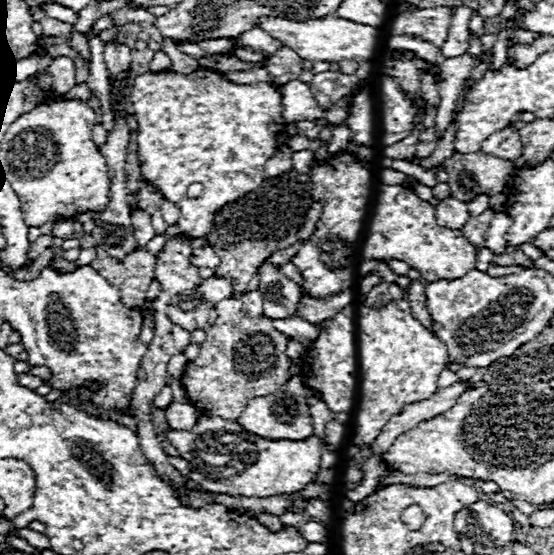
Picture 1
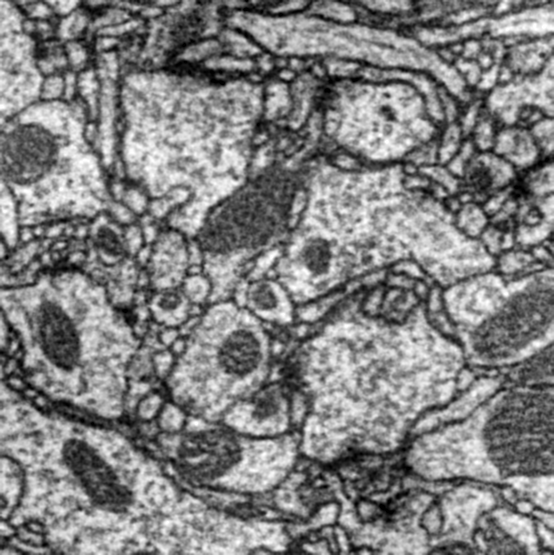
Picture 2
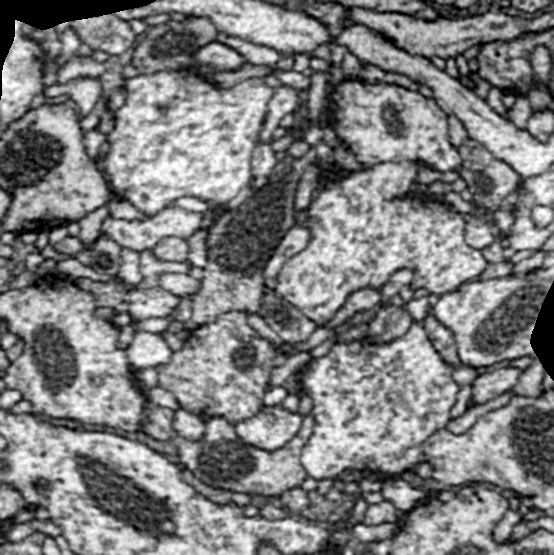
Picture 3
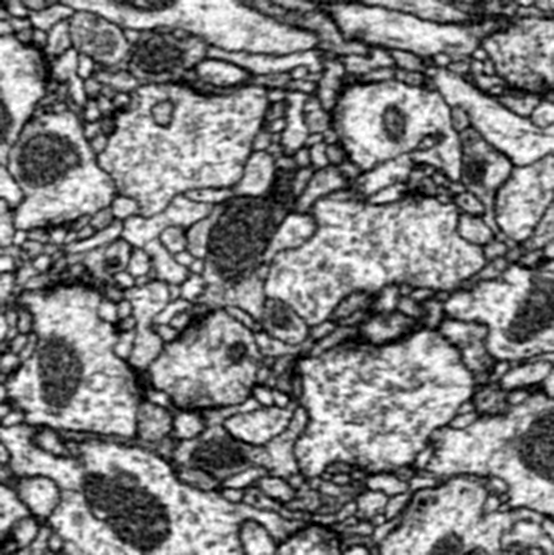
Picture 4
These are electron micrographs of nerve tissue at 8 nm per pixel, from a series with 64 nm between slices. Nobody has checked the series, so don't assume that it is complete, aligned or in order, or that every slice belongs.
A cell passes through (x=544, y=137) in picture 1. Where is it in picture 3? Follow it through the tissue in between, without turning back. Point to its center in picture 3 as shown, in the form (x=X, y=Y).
(x=541, y=126)

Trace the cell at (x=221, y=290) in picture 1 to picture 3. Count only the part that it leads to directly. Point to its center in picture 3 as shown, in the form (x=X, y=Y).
(x=183, y=285)

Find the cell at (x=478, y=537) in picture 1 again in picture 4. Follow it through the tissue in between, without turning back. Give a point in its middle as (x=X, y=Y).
(x=526, y=551)

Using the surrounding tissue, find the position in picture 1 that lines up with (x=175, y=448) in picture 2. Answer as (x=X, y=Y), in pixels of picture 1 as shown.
(x=191, y=450)

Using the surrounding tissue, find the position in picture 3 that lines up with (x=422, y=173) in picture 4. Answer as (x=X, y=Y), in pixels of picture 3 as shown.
(x=428, y=180)

